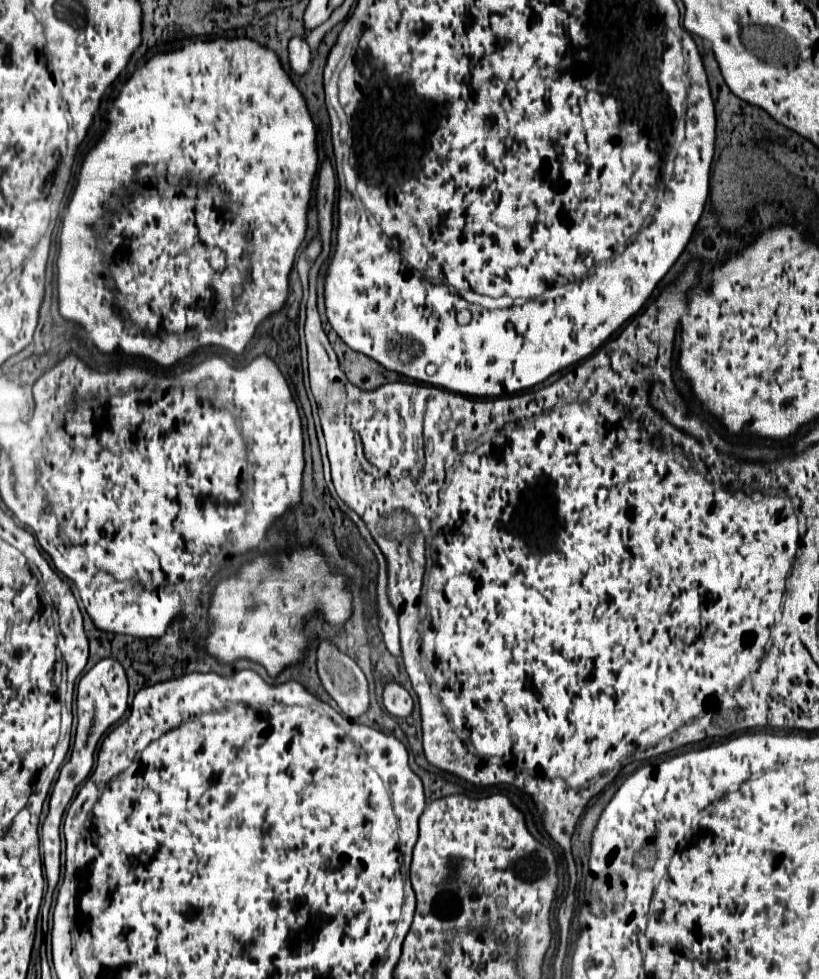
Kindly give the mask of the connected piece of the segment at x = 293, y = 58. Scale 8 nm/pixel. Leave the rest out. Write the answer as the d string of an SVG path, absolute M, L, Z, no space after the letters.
M292 38L290 46L288 46L288 62L290 62L292 72L296 72L300 76L306 74L310 68L310 60L312 60L312 54L310 54L306 40L304 38Z

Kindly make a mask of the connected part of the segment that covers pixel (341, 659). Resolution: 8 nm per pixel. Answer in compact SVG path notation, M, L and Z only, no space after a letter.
M320 638L318 642L316 670L324 690L346 716L358 718L368 710L368 682L364 672L326 638Z

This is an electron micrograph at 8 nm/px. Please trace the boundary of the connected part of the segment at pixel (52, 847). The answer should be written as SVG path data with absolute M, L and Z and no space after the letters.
M106 658L100 660L90 672L86 672L80 682L78 682L78 698L76 698L76 714L78 714L78 726L76 726L76 736L74 736L74 748L72 748L72 756L70 760L62 766L60 776L52 788L50 794L50 812L41 826L40 835L40 851L42 864L44 864L44 872L46 872L47 890L45 892L41 905L42 931L46 935L48 932L48 921L50 910L53 905L53 895L60 879L60 856L61 856L61 839L60 826L64 810L68 806L68 802L72 800L72 794L76 790L76 786L90 774L92 770L92 758L94 758L94 750L98 740L102 738L102 734L114 724L118 722L124 712L128 708L128 680L124 674L124 668L120 662Z

